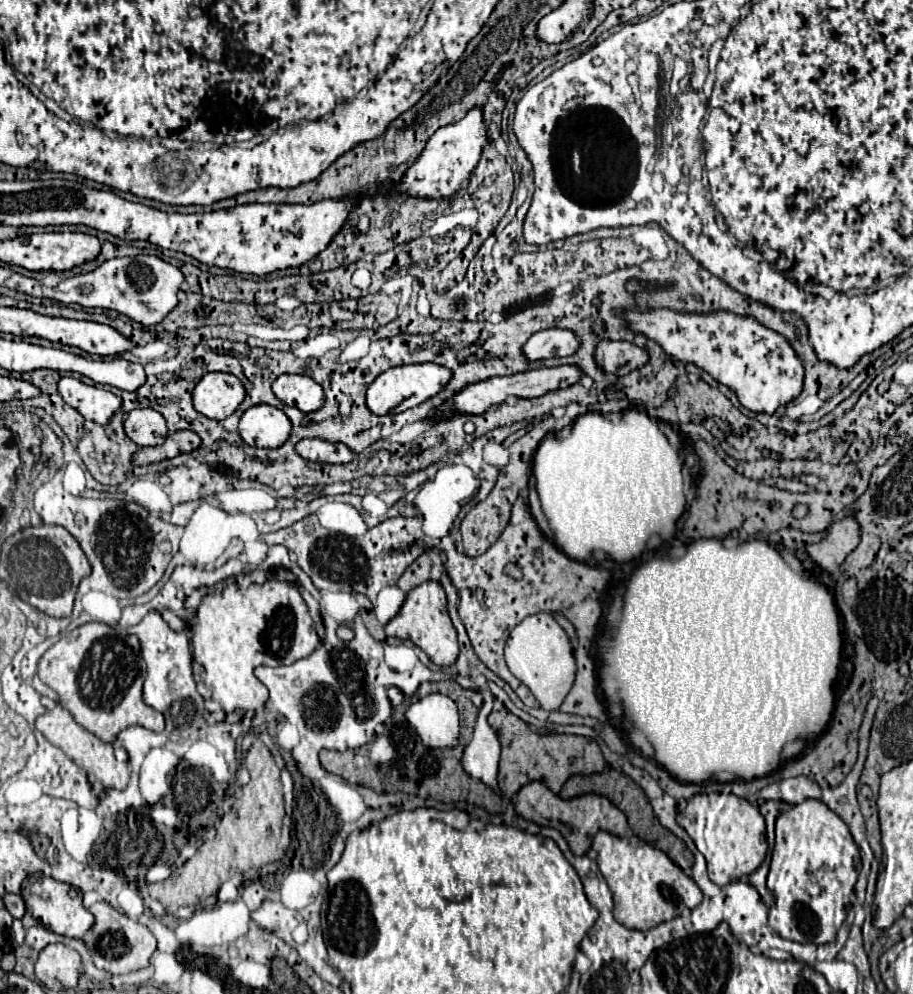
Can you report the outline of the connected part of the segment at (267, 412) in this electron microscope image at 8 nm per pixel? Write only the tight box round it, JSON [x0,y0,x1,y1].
[239,405,291,449]

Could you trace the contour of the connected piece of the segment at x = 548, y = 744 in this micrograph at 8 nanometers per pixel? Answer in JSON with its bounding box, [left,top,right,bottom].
[489,709,605,797]

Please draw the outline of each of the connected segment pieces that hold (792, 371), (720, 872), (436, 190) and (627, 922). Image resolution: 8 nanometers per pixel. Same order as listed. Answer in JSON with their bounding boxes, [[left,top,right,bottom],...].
[[625,309,803,415],[677,793,767,885],[379,109,487,199],[593,831,703,931]]

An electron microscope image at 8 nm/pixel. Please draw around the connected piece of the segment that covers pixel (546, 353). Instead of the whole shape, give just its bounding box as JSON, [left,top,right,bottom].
[523,329,581,361]

